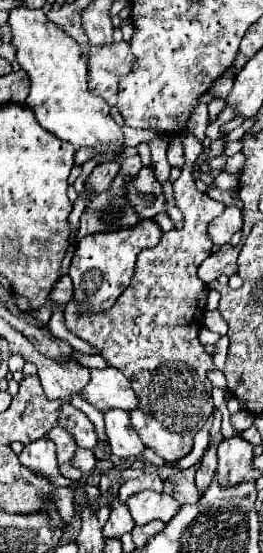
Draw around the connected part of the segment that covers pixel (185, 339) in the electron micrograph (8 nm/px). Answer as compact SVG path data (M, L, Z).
M191 131L181 133L181 143L185 149L185 165L181 177L173 183L173 189L175 189L175 205L183 211L185 225L181 229L171 229L169 233L163 233L161 241L155 247L143 249L143 253L139 253L135 263L135 275L129 287L121 293L121 297L117 297L117 303L111 309L103 313L87 313L83 311L83 307L79 307L81 301L75 299L65 305L67 329L73 335L87 341L89 345L93 345L95 349L99 349L99 355L111 367L121 369L121 373L131 381L139 405L137 409L129 411L129 419L133 429L141 437L141 441L147 447L151 447L159 457L171 463L185 457L193 449L195 433L205 425L205 421L215 411L213 397L211 397L213 385L207 379L207 371L213 369L215 365L213 365L213 357L205 353L203 345L197 339L199 329L203 327L203 313L207 303L207 287L203 285L203 281L199 281L197 267L201 265L203 259L211 255L211 247L213 247L207 235L207 225L225 209L223 203L209 199L207 193L199 193L193 183L191 171L193 171L193 163L203 153L203 143Z

